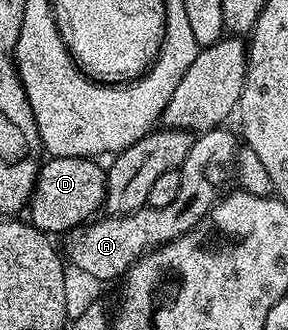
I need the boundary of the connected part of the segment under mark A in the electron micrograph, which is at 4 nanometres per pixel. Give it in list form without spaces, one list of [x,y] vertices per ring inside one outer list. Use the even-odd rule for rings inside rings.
[[[218,127],[194,136],[191,151],[187,151],[187,159],[181,164],[179,195],[175,195],[175,199],[172,203],[167,203],[167,207],[146,207],[137,209],[134,213],[101,215],[69,230],[64,238],[65,249],[63,245],[68,264],[95,275],[96,279],[104,283],[110,283],[116,277],[117,280],[122,278],[126,270],[145,254],[196,229],[209,214],[209,210],[221,200],[226,188],[224,185],[234,180],[239,137],[234,130],[233,133],[229,127]]]

